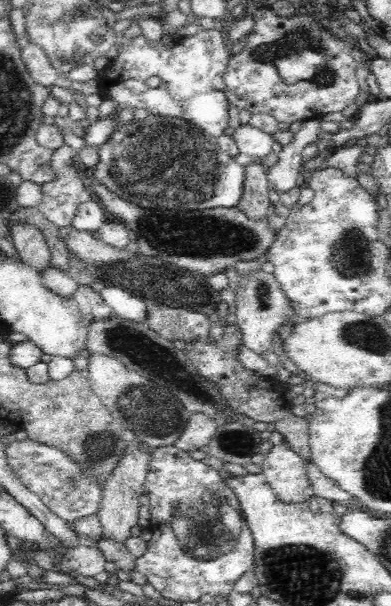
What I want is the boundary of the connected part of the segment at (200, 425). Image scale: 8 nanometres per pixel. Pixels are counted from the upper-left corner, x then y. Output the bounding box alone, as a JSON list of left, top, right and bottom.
[175,413,217,452]

